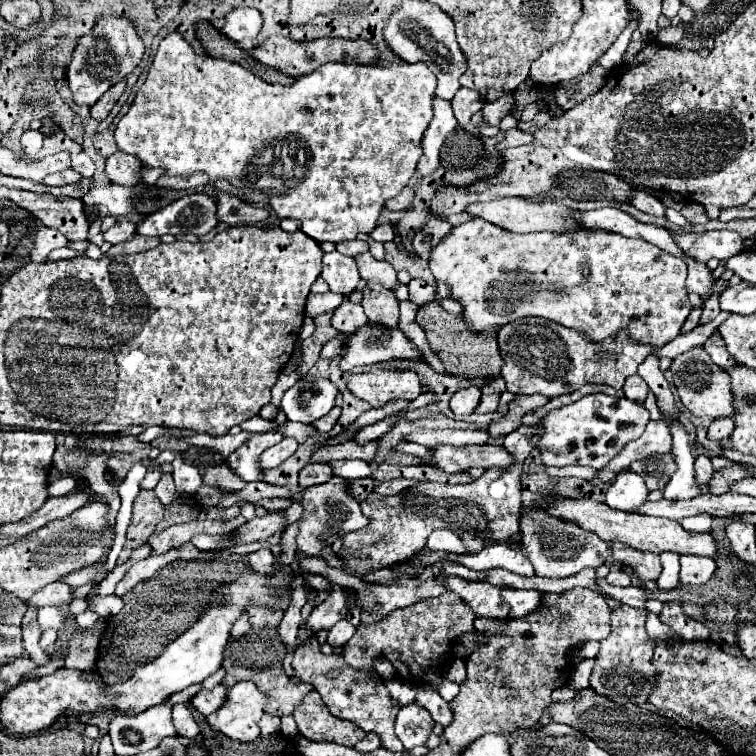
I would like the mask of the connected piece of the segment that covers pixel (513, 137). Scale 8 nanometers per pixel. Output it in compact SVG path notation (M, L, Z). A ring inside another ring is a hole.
M511 128L495 148L499 148L499 150L509 148L509 146L515 148L515 146L521 146L521 144L529 144L529 140L533 140L533 134L525 134L519 128Z

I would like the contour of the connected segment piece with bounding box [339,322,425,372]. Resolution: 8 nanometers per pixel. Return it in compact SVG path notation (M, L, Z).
M367 322L365 326L359 326L353 334L349 334L345 338L343 344L343 356L339 362L339 368L343 372L349 372L355 366L371 366L371 364L379 364L379 362L387 362L387 360L423 360L423 350L419 346L415 346L397 326L395 328L387 328L383 324L373 324Z

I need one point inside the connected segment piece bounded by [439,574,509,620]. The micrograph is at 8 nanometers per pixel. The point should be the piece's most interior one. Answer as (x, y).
(485, 600)

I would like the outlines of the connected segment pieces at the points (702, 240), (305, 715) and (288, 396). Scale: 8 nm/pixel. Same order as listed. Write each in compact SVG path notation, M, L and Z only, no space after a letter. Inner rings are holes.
M707 230L707 232L671 232L675 244L693 260L709 262L711 258L729 260L731 256L747 250L745 240L731 230Z
M311 690L301 700L301 704L293 712L293 718L301 736L313 742L335 742L353 748L361 738L365 738L365 732L357 724L335 718L325 708L323 700L315 690Z
M329 378L323 380L297 380L281 400L281 410L285 412L287 420L313 424L315 420L329 414L335 406L333 400L337 396L337 388Z

